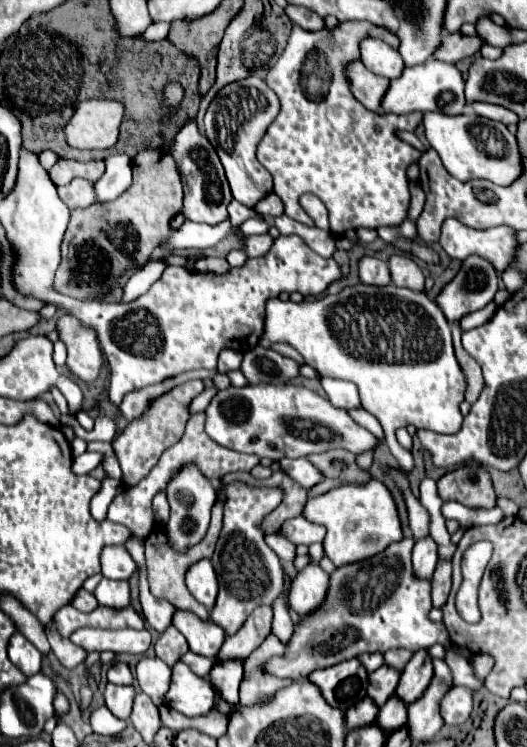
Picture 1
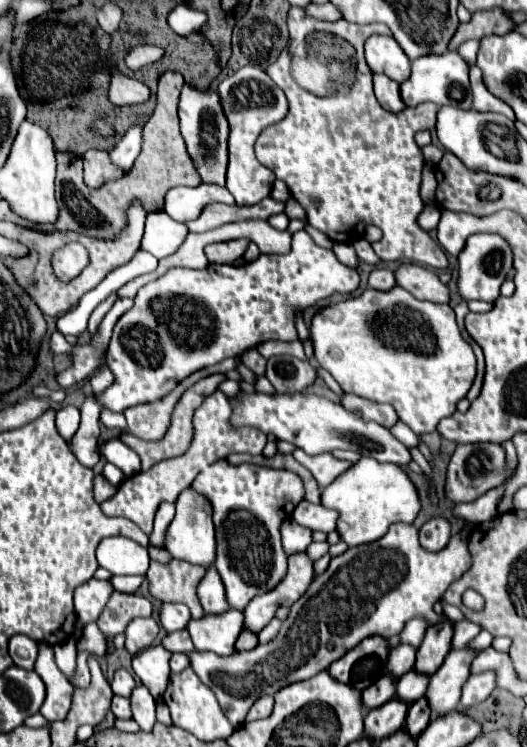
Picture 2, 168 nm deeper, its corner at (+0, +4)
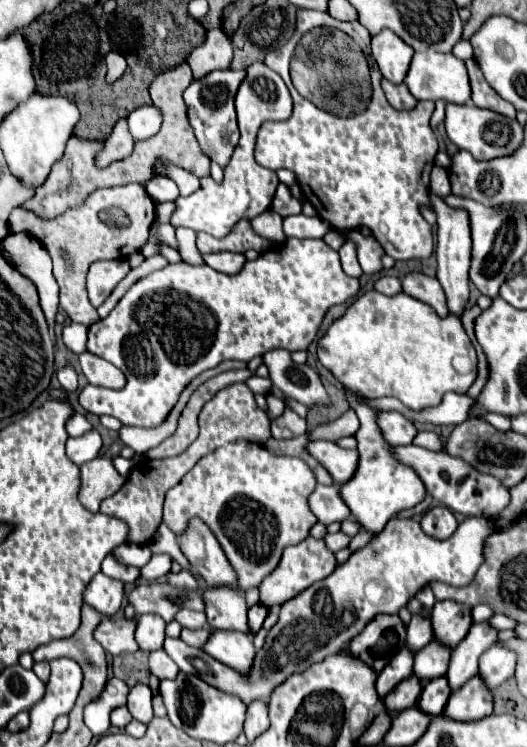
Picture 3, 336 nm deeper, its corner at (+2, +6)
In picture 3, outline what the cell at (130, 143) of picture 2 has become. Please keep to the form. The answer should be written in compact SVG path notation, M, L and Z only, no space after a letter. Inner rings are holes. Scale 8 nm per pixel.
M144 105L128 115L128 123L130 123L130 133L134 141L140 141L140 139L148 139L158 133L162 125L162 115L158 107Z

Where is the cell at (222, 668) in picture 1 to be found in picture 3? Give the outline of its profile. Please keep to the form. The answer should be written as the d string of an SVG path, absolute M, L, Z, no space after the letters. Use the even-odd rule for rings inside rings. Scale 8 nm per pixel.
M256 603L254 607L250 607L250 611L248 611L248 625L250 625L250 629L254 633L262 627L266 615L268 615L268 607L264 607L262 603Z

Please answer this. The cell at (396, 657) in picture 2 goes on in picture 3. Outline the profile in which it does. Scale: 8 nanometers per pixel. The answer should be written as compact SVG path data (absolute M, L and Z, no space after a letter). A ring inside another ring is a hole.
M430 613L412 615L412 621L408 623L408 639L406 639L406 645L410 645L414 651L420 651L426 643L432 641L432 637L434 637L434 631L432 631Z

